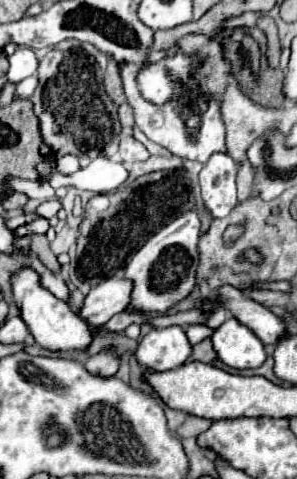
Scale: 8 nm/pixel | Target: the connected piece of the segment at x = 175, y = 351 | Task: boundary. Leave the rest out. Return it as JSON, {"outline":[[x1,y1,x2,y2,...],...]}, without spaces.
{"outline":[[155,327,139,341,135,359,145,371,171,371,185,363,189,353,191,345,183,327]]}

